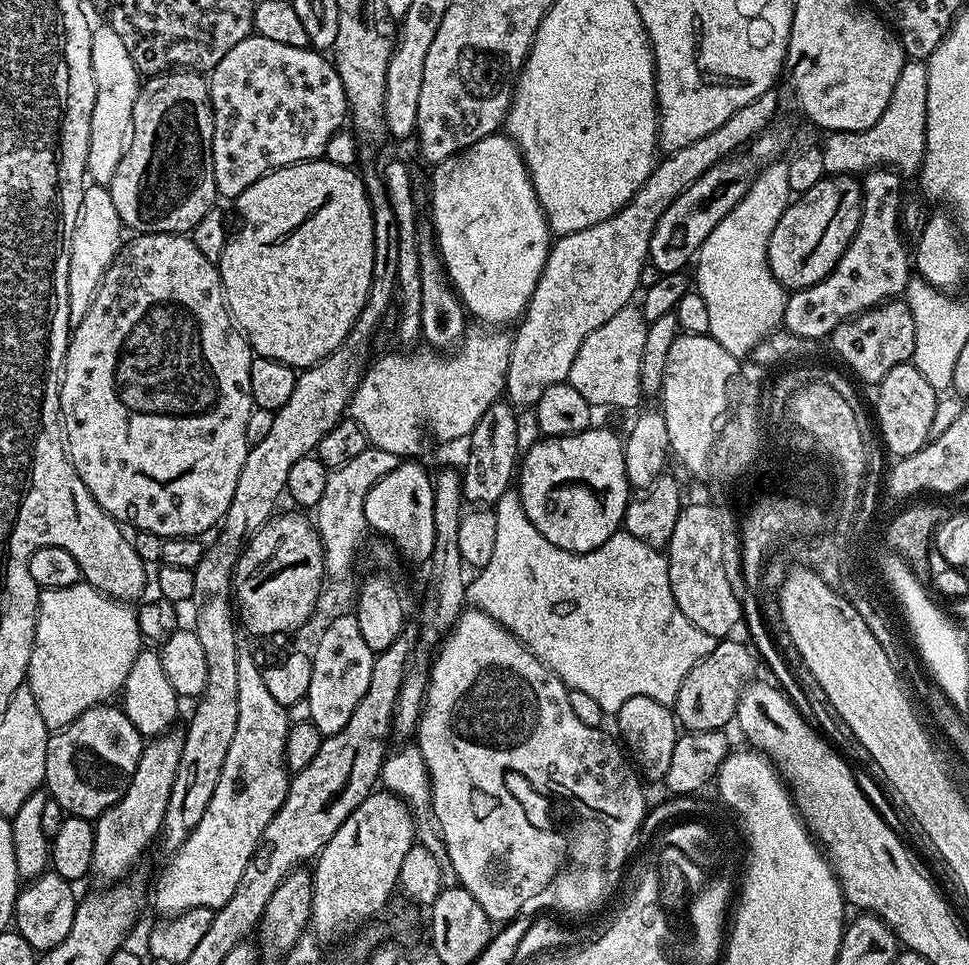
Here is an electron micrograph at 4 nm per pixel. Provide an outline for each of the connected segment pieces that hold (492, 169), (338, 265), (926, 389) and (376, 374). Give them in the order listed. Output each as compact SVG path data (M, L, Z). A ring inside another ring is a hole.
M493 134L474 142L466 150L456 152L450 158L446 158L441 164L435 165L432 172L432 229L431 235L434 237L436 248L440 251L440 262L444 265L445 272L448 273L448 281L456 289L461 304L464 305L469 317L477 316L480 320L485 320L488 326L508 326L513 322L519 321L525 310L528 309L530 298L534 294L534 286L538 286L538 278L546 266L548 249L554 243L553 233L548 227L548 217L545 216L542 206L538 202L538 194L534 190L534 182L528 173L528 167L524 161L524 155L520 148L506 134Z
M325 158L304 160L301 164L291 164L258 178L254 186L246 186L246 190L242 190L242 194L235 197L234 204L240 211L241 218L244 219L244 225L237 230L236 236L232 234L227 237L227 244L222 250L218 263L228 312L235 321L237 329L242 333L243 339L244 336L248 339L248 344L257 357L275 360L295 370L309 368L322 358L331 356L332 351L348 337L358 314L362 314L362 306L370 290L370 278L374 270L374 222L372 204L368 200L368 191L364 188L361 173L359 171L356 173L356 170L351 167L343 168L340 165L334 165Z
M911 362L894 366L886 378L882 378L876 392L876 420L880 423L880 436L893 452L893 457L909 456L922 450L928 443L930 422L933 421L938 389L930 386Z
M504 330L469 331L464 340L455 349L454 354L441 354L436 350L423 350L413 356L384 356L380 361L369 363L350 405L351 419L362 426L368 435L371 447L390 450L390 454L401 458L412 458L420 448L420 435L424 424L440 440L460 440L471 437L478 418L495 400L505 395L508 359L512 349L512 336Z

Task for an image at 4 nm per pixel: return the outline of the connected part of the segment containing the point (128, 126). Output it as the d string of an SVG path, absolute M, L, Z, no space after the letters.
M111 23L96 24L92 30L92 41L90 42L90 62L94 70L94 110L90 114L90 146L88 147L88 157L86 158L86 176L93 184L109 185L114 178L114 170L118 170L118 162L122 162L122 154L126 154L128 149L128 137L132 134L132 119L134 118L134 102L140 93L140 85L142 83L142 73L134 66L134 58L130 58L130 50L126 50L126 45L122 43L122 38L118 38L118 30L114 30Z

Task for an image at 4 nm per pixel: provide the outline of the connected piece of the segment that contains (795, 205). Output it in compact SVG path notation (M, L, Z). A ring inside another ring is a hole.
M851 174L825 175L818 186L810 186L789 203L782 218L778 218L778 226L774 226L774 234L770 234L768 247L768 265L785 290L809 288L835 270L858 230L861 202L861 181Z

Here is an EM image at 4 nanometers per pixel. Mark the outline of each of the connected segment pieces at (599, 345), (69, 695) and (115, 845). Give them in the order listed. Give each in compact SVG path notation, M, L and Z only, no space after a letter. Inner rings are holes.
M629 306L618 310L614 318L602 322L598 330L594 330L578 346L578 354L574 354L574 366L570 366L567 383L586 398L586 402L600 408L632 408L642 400L640 391L640 375L642 374L642 349L646 343L646 330L649 321L639 307Z
M83 580L64 589L43 589L39 596L36 616L35 646L31 650L26 683L31 688L40 714L49 731L61 731L70 722L84 713L84 706L94 708L111 701L114 682L114 616L112 606L98 598L101 592Z
M169 730L167 732L162 733L161 736L153 737L148 743L145 743L144 750L140 755L138 766L135 767L134 774L131 776L131 780L128 783L127 790L124 792L122 799L119 800L114 806L110 806L105 810L100 816L97 816L94 821L94 827L96 829L96 833L94 834L94 858L92 859L92 870L91 875L93 877L97 876L100 880L108 880L104 882L116 882L121 879L120 876L124 871L127 870L128 867L131 866L132 863L135 862L136 859L139 858L140 855L144 852L144 847L147 846L148 843L151 842L152 839L157 839L157 836L161 833L161 830L164 826L164 815L166 814L166 808L164 806L165 802L168 802L170 799L170 792L174 787L175 775L178 774L178 764L179 758L182 756L182 748L183 748L183 740L184 733L180 730Z

